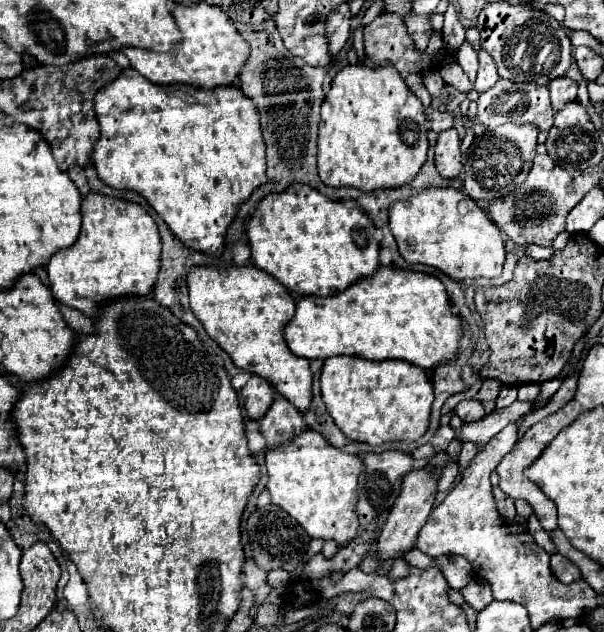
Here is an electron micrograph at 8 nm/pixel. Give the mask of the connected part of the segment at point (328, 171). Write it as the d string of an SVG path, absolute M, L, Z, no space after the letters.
M362 64L342 68L326 100L322 102L322 122L318 132L318 174L330 188L358 188L362 192L374 192L380 188L400 188L414 180L426 162L428 136L426 116L422 102L410 92L404 80L394 72L392 66L368 68Z

